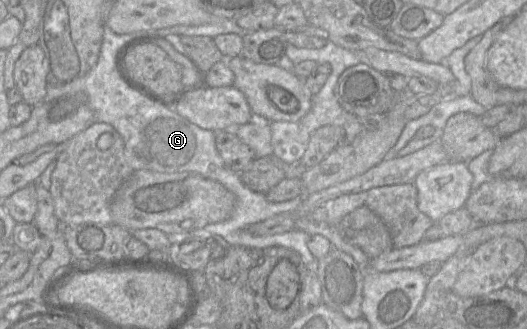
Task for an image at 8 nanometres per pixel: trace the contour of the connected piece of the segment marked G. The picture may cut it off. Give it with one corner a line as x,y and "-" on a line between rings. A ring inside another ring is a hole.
223,19
216,24
199,26
176,25
153,31
139,31
128,34
116,34
107,24
104,24
103,39
96,65
83,77
63,85
54,86
47,83
44,100
53,100
66,94
84,92
88,96
89,105
94,114
94,122
104,122
113,126
124,141
125,158
133,170
152,170
164,173
194,172
205,178
221,183
236,196
236,204
230,218
225,221
206,225
205,232
219,235
230,245
241,245
250,248
266,248
282,246
298,252
308,269
317,273
318,260
308,249
308,236
318,234
331,242
332,246
350,256
362,268
369,268
370,258
358,247
348,244
340,236
336,226
327,222
316,222
311,217
301,217
295,222
294,229
274,235
255,236
246,230
254,223
262,222
277,214
291,212
302,202
304,196
299,196
284,202
271,202
266,194
249,189
241,180
240,173
226,167
216,148
216,133
191,123
180,116
174,109
167,109
154,103
135,91
122,77
118,65
118,57
123,47
136,37
155,35
194,35
208,36
212,39
220,34
235,33
243,36
245,33
235,20

